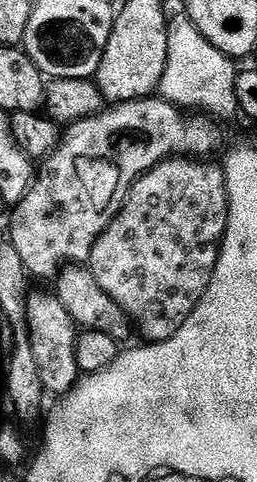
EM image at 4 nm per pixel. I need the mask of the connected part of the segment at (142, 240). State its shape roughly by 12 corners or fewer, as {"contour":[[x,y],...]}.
{"contour":[[223,166],[142,174],[88,268],[147,342],[210,286]]}

